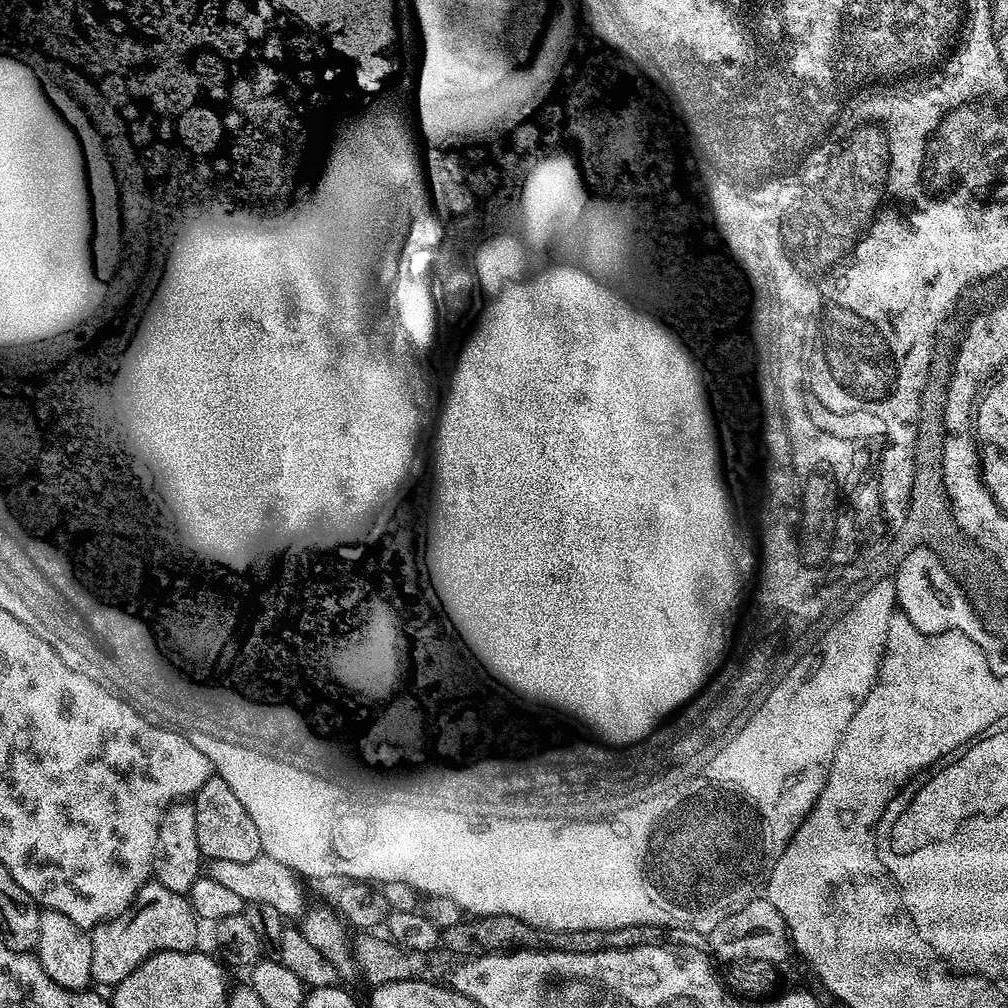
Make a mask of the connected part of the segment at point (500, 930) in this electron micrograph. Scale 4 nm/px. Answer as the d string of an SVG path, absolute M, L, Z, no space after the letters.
M477 916L464 918L461 924L456 924L452 929L447 929L444 936L445 947L452 952L457 952L457 957L471 958L474 956L486 956L494 952L535 952L548 949L554 952L605 952L606 950L626 950L627 948L641 948L642 946L664 946L669 943L669 933L659 928L657 924L635 924L634 926L622 926L611 928L609 932L603 930L586 930L585 932L549 932L543 928L535 928L534 925L520 920L517 916Z

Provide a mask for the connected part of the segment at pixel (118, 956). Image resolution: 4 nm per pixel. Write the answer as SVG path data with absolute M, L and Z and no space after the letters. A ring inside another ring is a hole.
M155 882L144 884L134 910L122 916L115 916L108 923L91 929L92 976L95 983L109 984L109 986L121 984L139 964L146 962L146 958L150 958L156 952L193 951L199 945L196 943L200 940L200 927L202 927L202 921L192 909L192 901L187 895L166 890L166 886Z

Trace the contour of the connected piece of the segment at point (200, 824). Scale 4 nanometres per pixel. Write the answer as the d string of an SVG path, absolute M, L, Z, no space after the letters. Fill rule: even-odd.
M213 774L197 790L191 801L194 806L194 826L198 834L198 846L201 857L211 862L254 862L265 851L262 838L258 838L258 826L250 814L246 814L246 806L238 802L238 794L226 786L221 776Z

